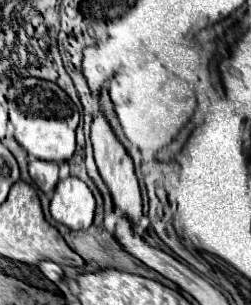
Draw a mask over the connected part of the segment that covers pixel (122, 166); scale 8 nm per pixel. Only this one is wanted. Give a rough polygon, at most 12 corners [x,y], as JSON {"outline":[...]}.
{"outline":[[102,112],[90,142],[114,204],[138,226],[142,198],[132,158]]}

